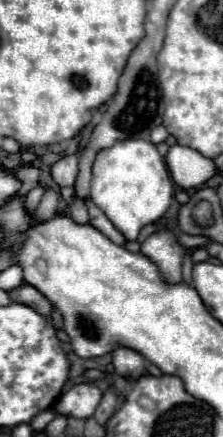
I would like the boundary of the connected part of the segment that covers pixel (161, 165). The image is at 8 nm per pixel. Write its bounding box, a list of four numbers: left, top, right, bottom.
[91,141,173,241]

